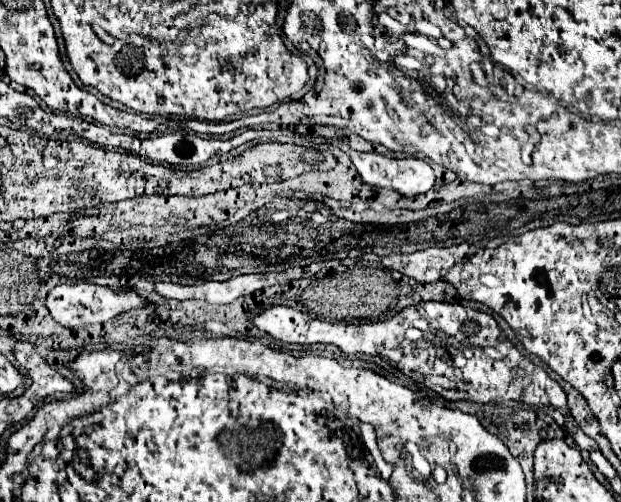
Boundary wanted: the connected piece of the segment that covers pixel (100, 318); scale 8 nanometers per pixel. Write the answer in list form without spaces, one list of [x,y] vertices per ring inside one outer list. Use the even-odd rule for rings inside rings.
[[[57,284],[49,296],[47,296],[47,308],[51,316],[67,328],[77,328],[85,324],[103,324],[109,322],[111,318],[137,310],[137,308],[147,308],[149,300],[145,296],[139,296],[133,288],[129,290],[113,290],[109,286],[97,286],[97,284]]]

